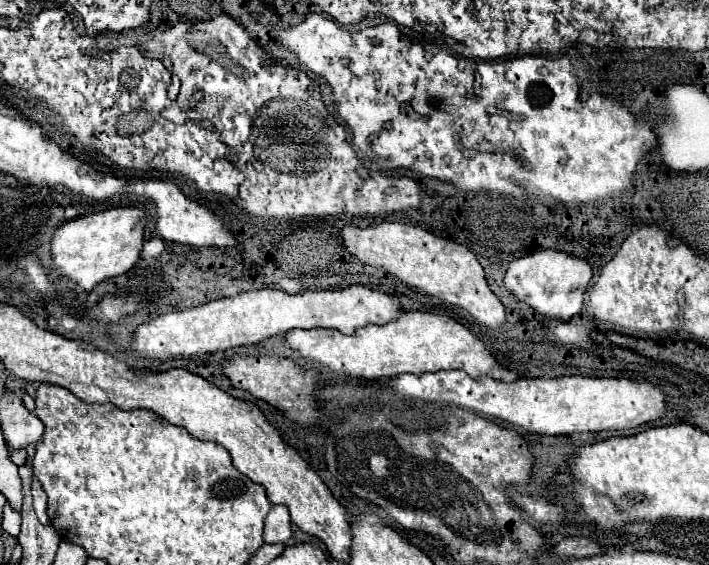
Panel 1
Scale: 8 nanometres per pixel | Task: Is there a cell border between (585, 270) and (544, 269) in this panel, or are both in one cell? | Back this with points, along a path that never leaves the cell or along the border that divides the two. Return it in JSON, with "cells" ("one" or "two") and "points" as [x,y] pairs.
{"cells":"one","points":[[564,264]]}

